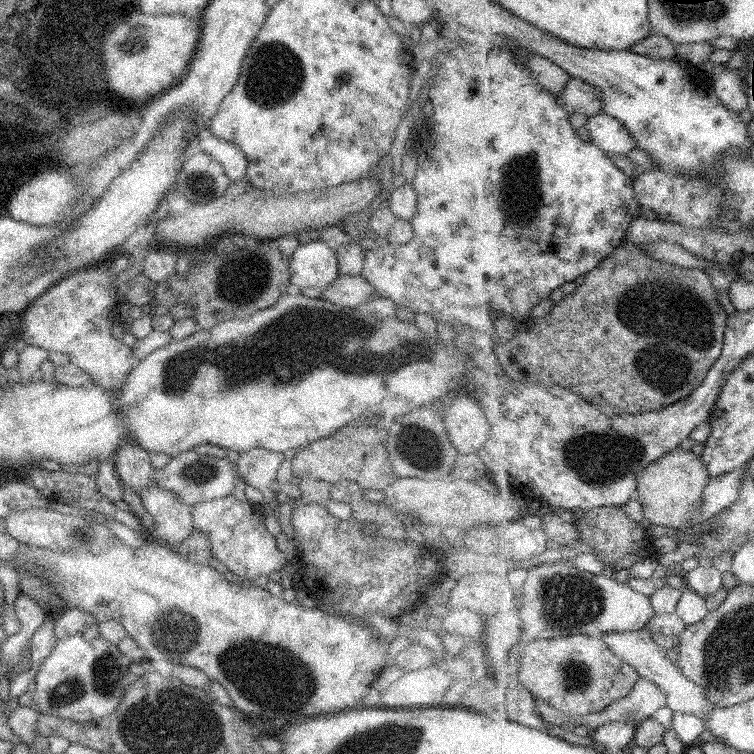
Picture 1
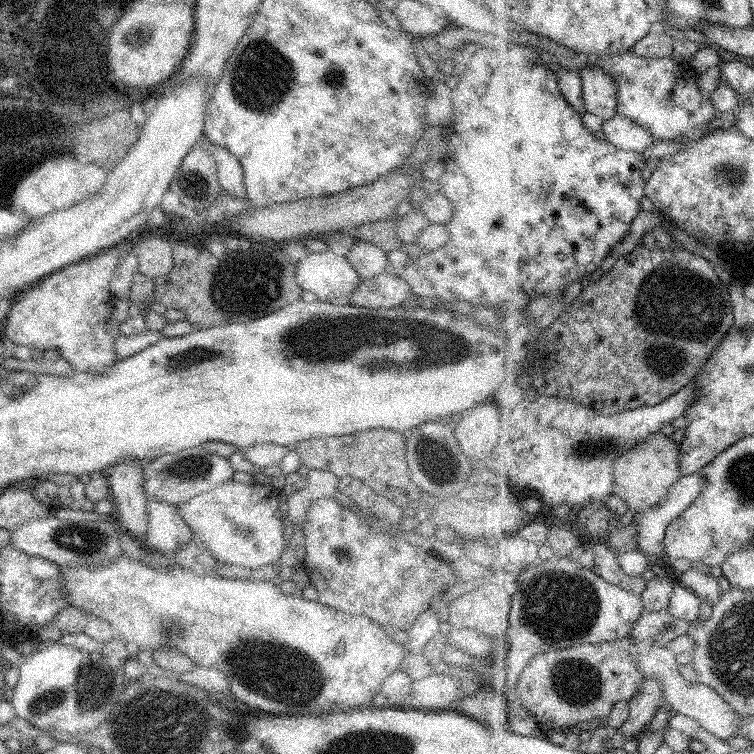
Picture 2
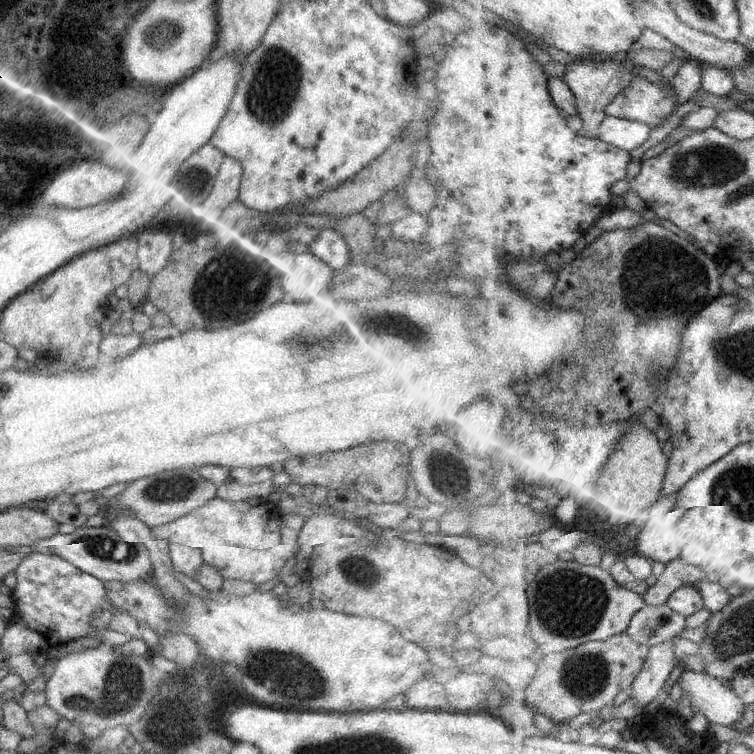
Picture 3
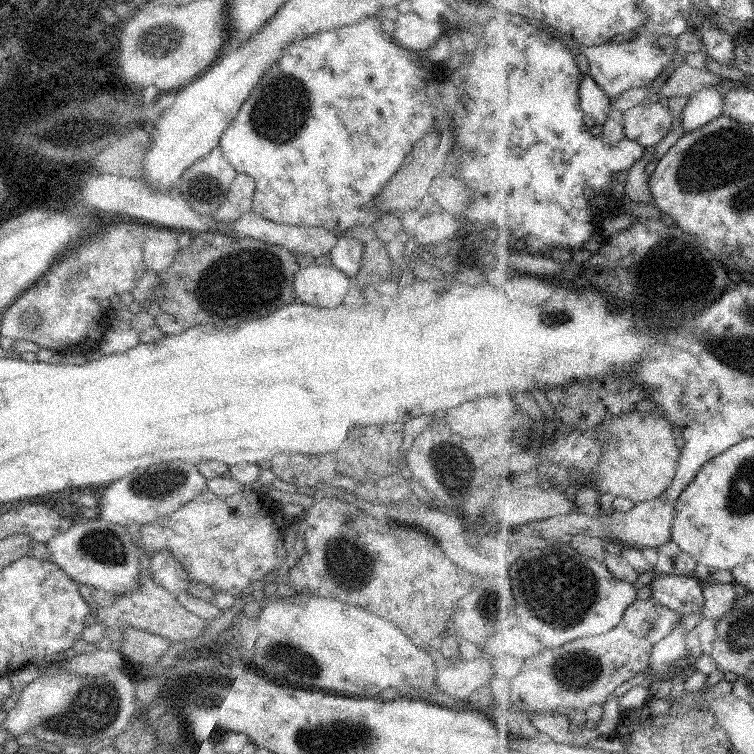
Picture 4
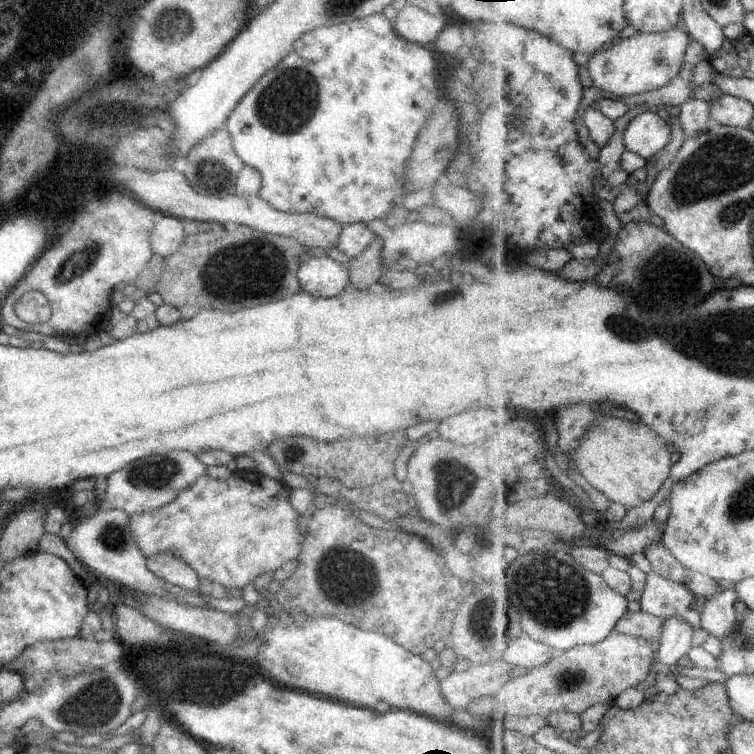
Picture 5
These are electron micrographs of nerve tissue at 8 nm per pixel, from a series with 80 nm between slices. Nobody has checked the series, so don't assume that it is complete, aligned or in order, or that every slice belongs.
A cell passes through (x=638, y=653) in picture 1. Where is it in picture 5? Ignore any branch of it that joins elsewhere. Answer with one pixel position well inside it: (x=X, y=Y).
(x=753, y=748)

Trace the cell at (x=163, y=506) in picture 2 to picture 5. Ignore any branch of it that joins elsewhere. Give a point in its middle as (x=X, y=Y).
(x=164, y=566)

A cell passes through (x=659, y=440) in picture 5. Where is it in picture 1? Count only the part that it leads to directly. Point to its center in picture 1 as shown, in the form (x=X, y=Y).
(x=667, y=490)

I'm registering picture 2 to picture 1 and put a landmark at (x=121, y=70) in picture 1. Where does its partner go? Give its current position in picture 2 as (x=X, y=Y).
(x=121, y=63)

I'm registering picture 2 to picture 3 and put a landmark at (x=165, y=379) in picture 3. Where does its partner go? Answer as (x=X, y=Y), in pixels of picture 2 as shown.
(x=176, y=366)

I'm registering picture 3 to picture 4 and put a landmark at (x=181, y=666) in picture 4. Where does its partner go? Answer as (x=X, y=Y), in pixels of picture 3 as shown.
(x=196, y=658)

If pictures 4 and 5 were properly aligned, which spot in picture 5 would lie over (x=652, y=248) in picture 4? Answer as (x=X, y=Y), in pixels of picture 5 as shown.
(x=648, y=258)

